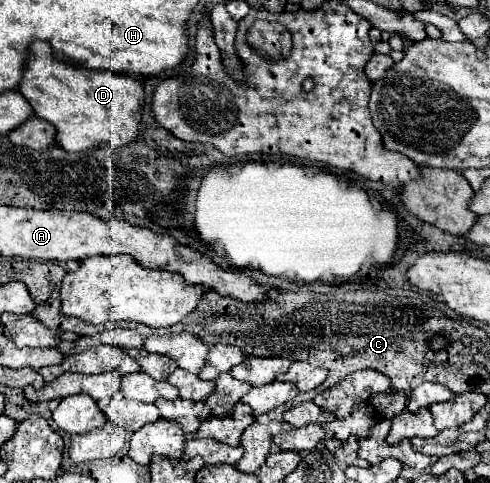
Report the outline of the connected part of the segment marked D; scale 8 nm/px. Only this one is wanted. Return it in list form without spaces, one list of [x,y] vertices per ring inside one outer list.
[[[36,41],[30,47],[30,61],[18,91],[28,99],[38,117],[50,121],[58,129],[56,141],[66,151],[84,153],[98,145],[118,149],[138,141],[144,89],[136,77],[66,65],[52,57],[52,49],[46,41]]]

